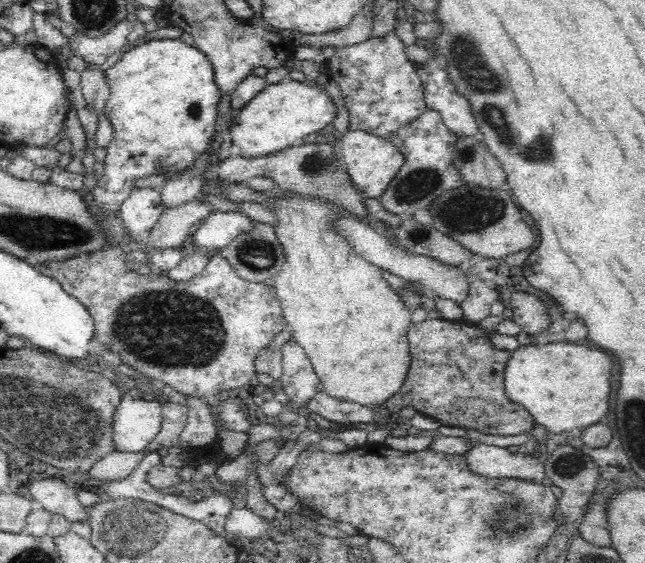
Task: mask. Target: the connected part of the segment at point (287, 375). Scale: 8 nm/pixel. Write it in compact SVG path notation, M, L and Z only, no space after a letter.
M287 340L283 341L281 351L283 372L279 384L289 398L285 410L298 411L322 392L323 384L303 346Z

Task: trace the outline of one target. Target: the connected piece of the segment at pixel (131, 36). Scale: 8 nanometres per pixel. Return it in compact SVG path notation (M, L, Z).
M124 19L102 36L92 37L76 32L73 37L68 38L68 42L72 55L82 56L89 64L101 65L124 46L131 44L135 47L146 34L148 32L139 20Z

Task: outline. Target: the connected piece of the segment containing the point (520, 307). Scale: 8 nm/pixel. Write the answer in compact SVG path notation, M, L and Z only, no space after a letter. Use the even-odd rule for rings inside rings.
M523 290L512 293L510 305L507 311L511 312L511 318L521 326L526 334L542 334L550 328L549 306Z

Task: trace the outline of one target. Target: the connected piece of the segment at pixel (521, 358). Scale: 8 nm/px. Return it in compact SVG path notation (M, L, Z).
M562 341L521 346L506 363L504 376L505 389L512 402L528 409L535 422L545 426L550 434L602 422L600 418L610 408L612 358L584 345Z

